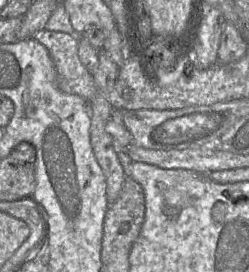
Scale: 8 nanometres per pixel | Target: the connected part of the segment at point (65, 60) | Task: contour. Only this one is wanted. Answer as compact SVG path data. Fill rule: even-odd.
M43 29L34 37L48 50L57 72L58 88L90 101L97 89L94 76L79 59L78 41L72 35Z

